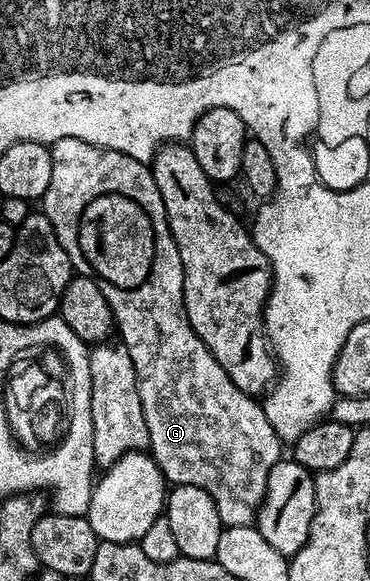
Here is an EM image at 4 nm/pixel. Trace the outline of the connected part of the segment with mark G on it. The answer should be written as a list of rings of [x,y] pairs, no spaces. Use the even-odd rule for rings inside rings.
[[[63,137],[55,141],[51,145],[51,185],[47,185],[43,214],[51,221],[59,237],[59,245],[63,245],[65,251],[75,247],[75,243],[67,245],[65,241],[69,241],[69,233],[75,231],[79,207],[83,207],[83,203],[89,201],[95,193],[99,199],[105,199],[107,195],[119,197],[121,193],[139,199],[149,209],[157,229],[159,253],[155,267],[151,267],[147,275],[151,277],[151,285],[133,281],[125,287],[107,287],[95,273],[91,273],[91,267],[85,265],[83,259],[69,259],[76,274],[91,277],[91,281],[99,285],[99,293],[103,293],[107,305],[111,307],[116,334],[121,334],[119,342],[127,349],[127,353],[131,353],[131,365],[135,365],[135,377],[139,385],[139,401],[147,421],[148,450],[152,459],[170,484],[195,485],[199,489],[207,489],[207,493],[211,493],[211,501],[215,501],[215,509],[219,509],[219,517],[225,527],[250,526],[256,520],[265,496],[267,477],[271,477],[271,469],[275,469],[275,465],[283,458],[283,440],[275,433],[275,429],[271,429],[271,421],[267,421],[264,406],[254,396],[243,393],[243,389],[239,389],[239,385],[235,385],[235,381],[223,373],[223,365],[211,357],[207,345],[203,345],[187,321],[183,301],[183,261],[179,261],[179,249],[169,232],[163,197],[159,197],[152,170],[127,153],[91,145],[75,137]]]

